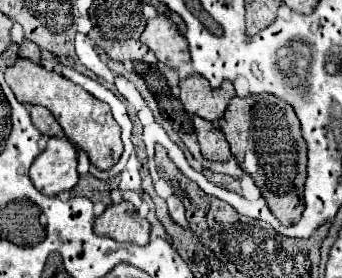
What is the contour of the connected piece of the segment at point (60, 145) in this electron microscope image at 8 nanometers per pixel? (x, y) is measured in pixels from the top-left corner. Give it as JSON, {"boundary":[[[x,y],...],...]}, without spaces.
{"boundary":[[[49,138],[47,148],[35,158],[31,172],[29,172],[35,188],[47,196],[57,196],[65,190],[71,190],[79,182],[77,174],[77,152],[75,146],[67,138]]]}

